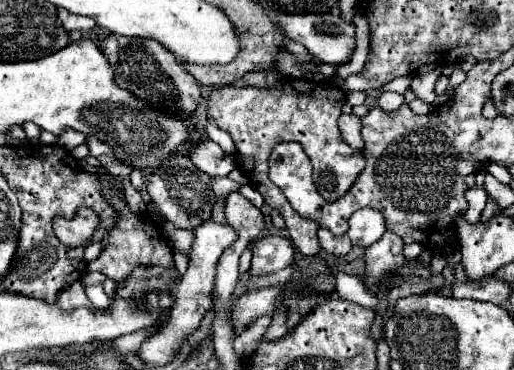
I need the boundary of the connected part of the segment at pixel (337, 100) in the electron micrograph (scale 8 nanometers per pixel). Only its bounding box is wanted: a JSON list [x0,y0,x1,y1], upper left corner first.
[207,79,365,255]

